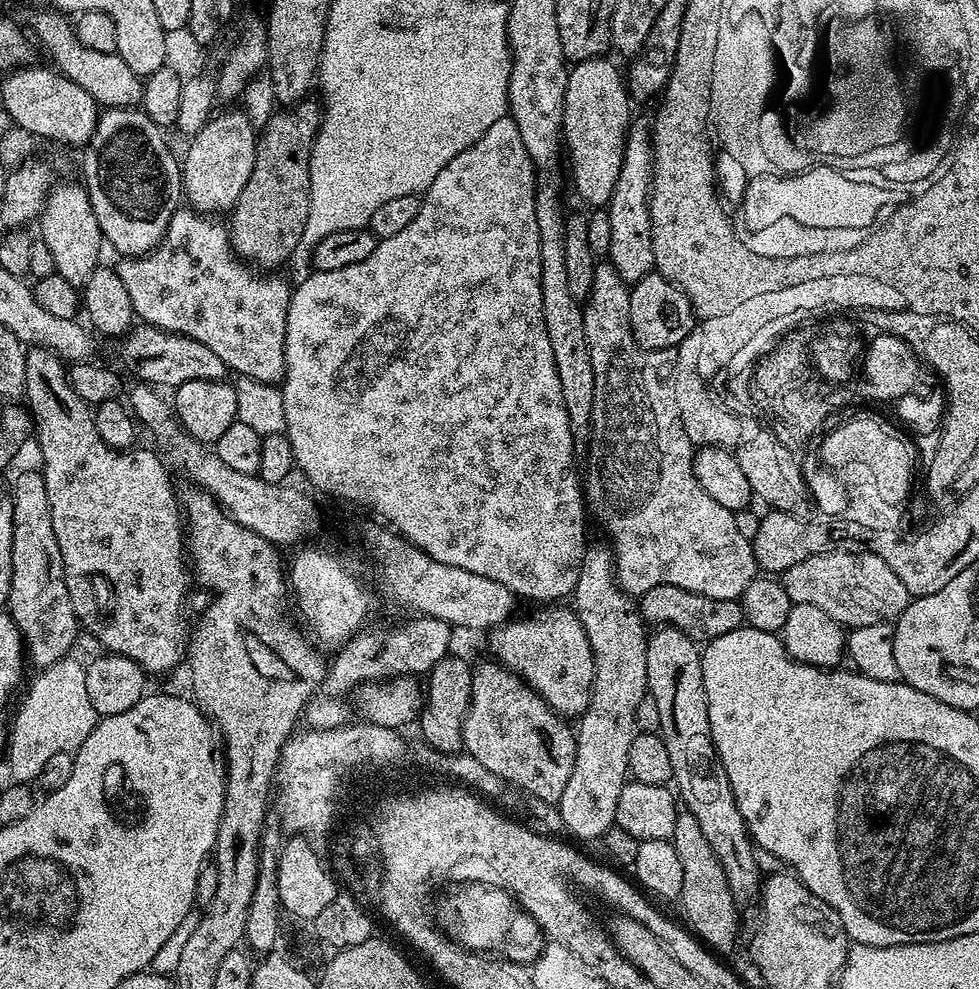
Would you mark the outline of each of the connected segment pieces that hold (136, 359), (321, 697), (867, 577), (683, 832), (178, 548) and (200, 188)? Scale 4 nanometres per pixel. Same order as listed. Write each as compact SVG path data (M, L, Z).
M137 323L119 344L120 356L124 359L125 366L136 375L135 379L161 389L174 390L182 382L195 380L224 380L230 372L222 358L218 358L218 354L210 350L210 346L202 346L202 342L194 342L194 338L167 332L152 324Z
M417 615L397 628L371 628L351 636L345 644L339 645L336 661L331 661L327 676L320 684L320 690L304 708L303 723L309 729L337 728L349 723L350 708L344 705L340 696L351 693L362 684L391 680L393 676L423 677L442 657L449 655L454 629L451 624L433 616Z
M823 552L790 566L779 581L793 604L818 606L845 629L895 621L908 605L909 595L898 574L872 552Z
M687 810L677 815L671 841L681 859L682 894L679 901L691 931L719 955L730 953L738 938L738 902L733 898L725 871L713 847L698 826L697 819Z
M29 347L25 351L25 358L26 382L24 383L23 399L26 401L26 407L34 421L34 440L40 443L40 460L44 463L42 473L46 484L46 495L49 499L50 521L53 523L54 536L58 540L58 548L64 563L66 590L69 592L69 600L73 603L78 620L86 625L86 623L94 623L99 618L100 600L96 597L96 576L101 576L102 579L112 583L112 613L105 618L104 625L100 628L100 644L104 647L101 649L138 662L138 666L148 674L168 672L171 668L178 667L179 664L181 667L190 639L190 624L184 621L183 616L184 599L188 596L188 580L190 584L190 564L186 559L186 525L182 519L177 489L175 487L172 489L172 480L168 477L169 465L151 447L148 449L133 446L127 450L110 447L98 434L93 409L72 389L69 369L66 367L65 361L56 356L49 348Z
M243 110L236 112L220 112L213 115L191 137L192 140L182 152L182 196L195 211L205 214L220 214L216 212L231 213L236 205L238 194L242 194L246 182L250 178L250 170L254 170L254 158L256 157L256 141L258 130L250 122L250 118Z

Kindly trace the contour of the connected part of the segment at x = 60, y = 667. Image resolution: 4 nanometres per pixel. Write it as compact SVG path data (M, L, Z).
M72 659L58 660L39 673L40 677L28 688L24 705L16 712L16 721L11 721L6 760L9 770L12 771L13 781L32 782L55 756L60 756L63 752L75 753L82 746L82 742L86 742L86 734L94 730L98 717L90 702L90 693L86 691L86 668L83 663L80 665Z

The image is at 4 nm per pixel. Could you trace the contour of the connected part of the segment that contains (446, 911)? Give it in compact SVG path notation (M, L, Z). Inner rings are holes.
M478 879L438 882L426 894L426 910L434 920L435 935L468 956L478 956L492 964L528 966L540 964L546 954L544 932L547 928L536 913L527 912L527 905L513 889L494 887Z

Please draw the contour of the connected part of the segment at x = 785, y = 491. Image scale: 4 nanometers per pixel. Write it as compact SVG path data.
M771 431L760 432L756 437L745 439L735 449L738 466L746 473L746 482L750 482L750 490L757 501L768 504L769 509L785 512L801 518L809 515L808 507L813 507L813 498L808 490L800 469L800 460L795 456L787 443L777 439Z

